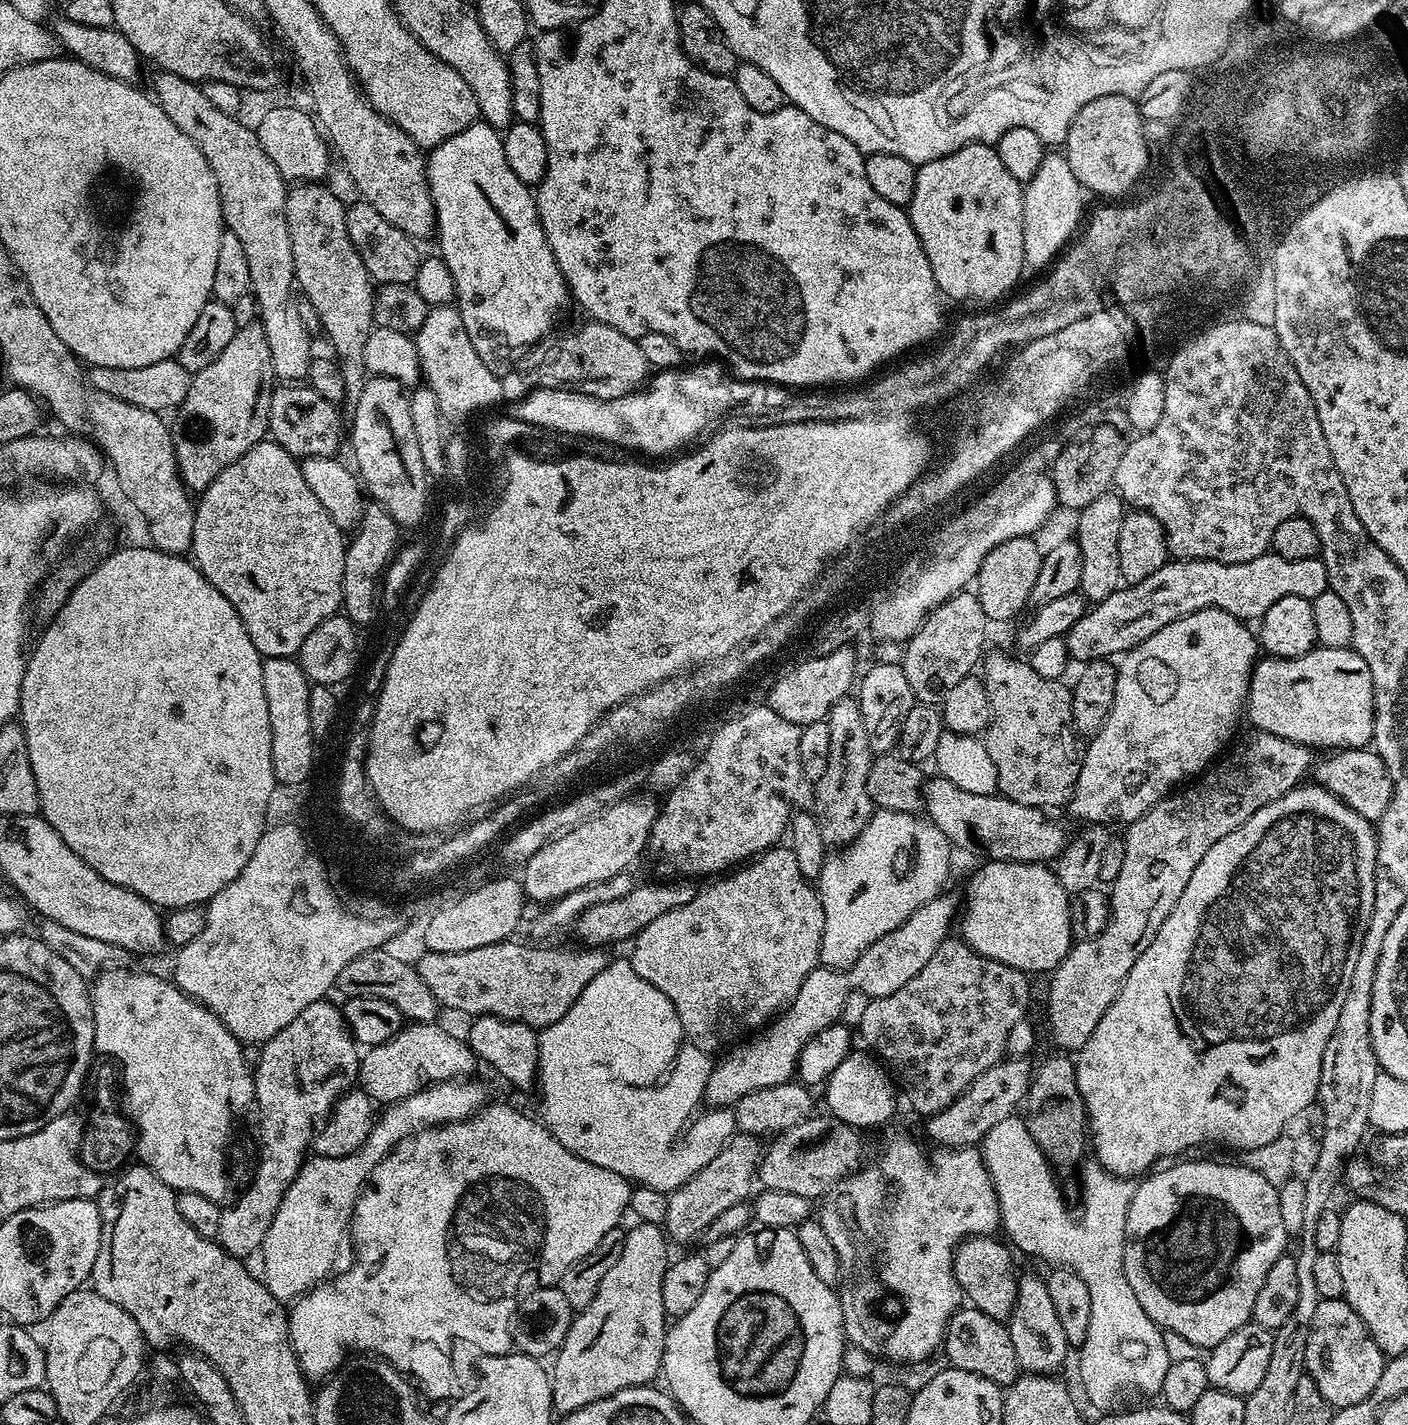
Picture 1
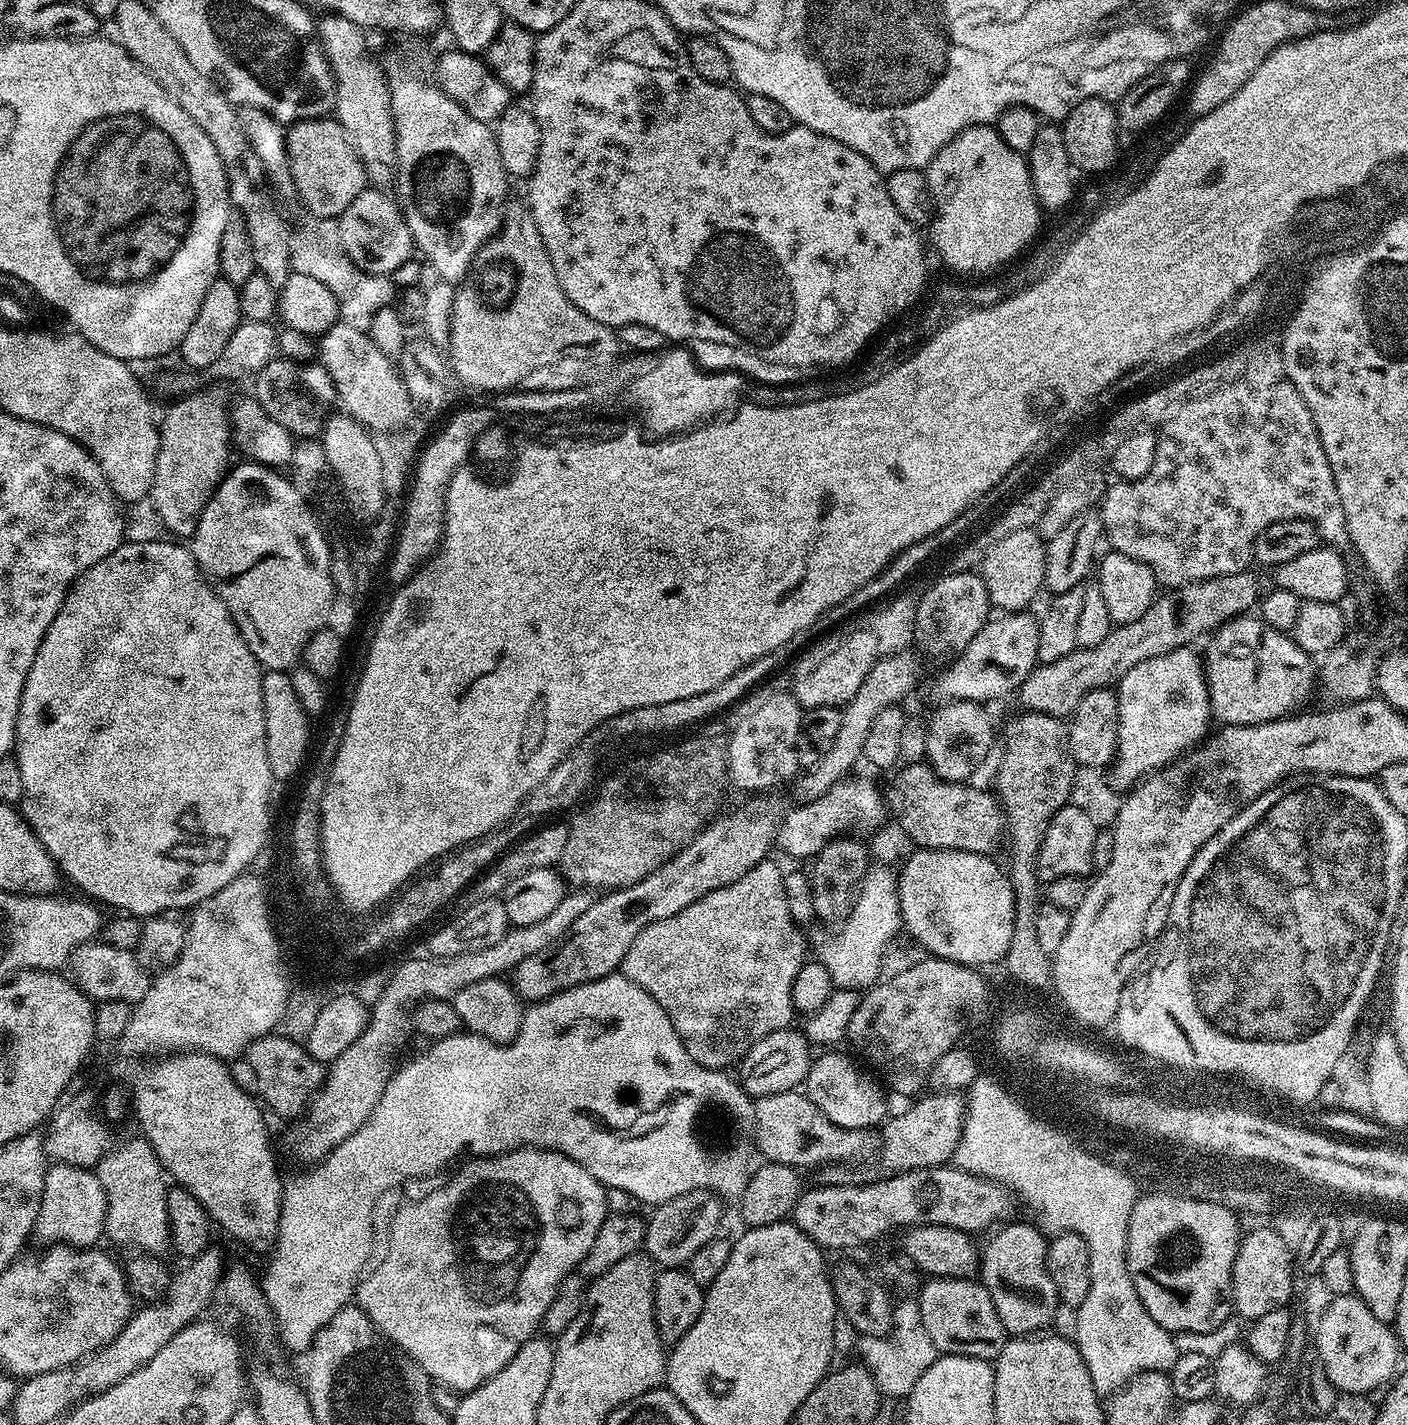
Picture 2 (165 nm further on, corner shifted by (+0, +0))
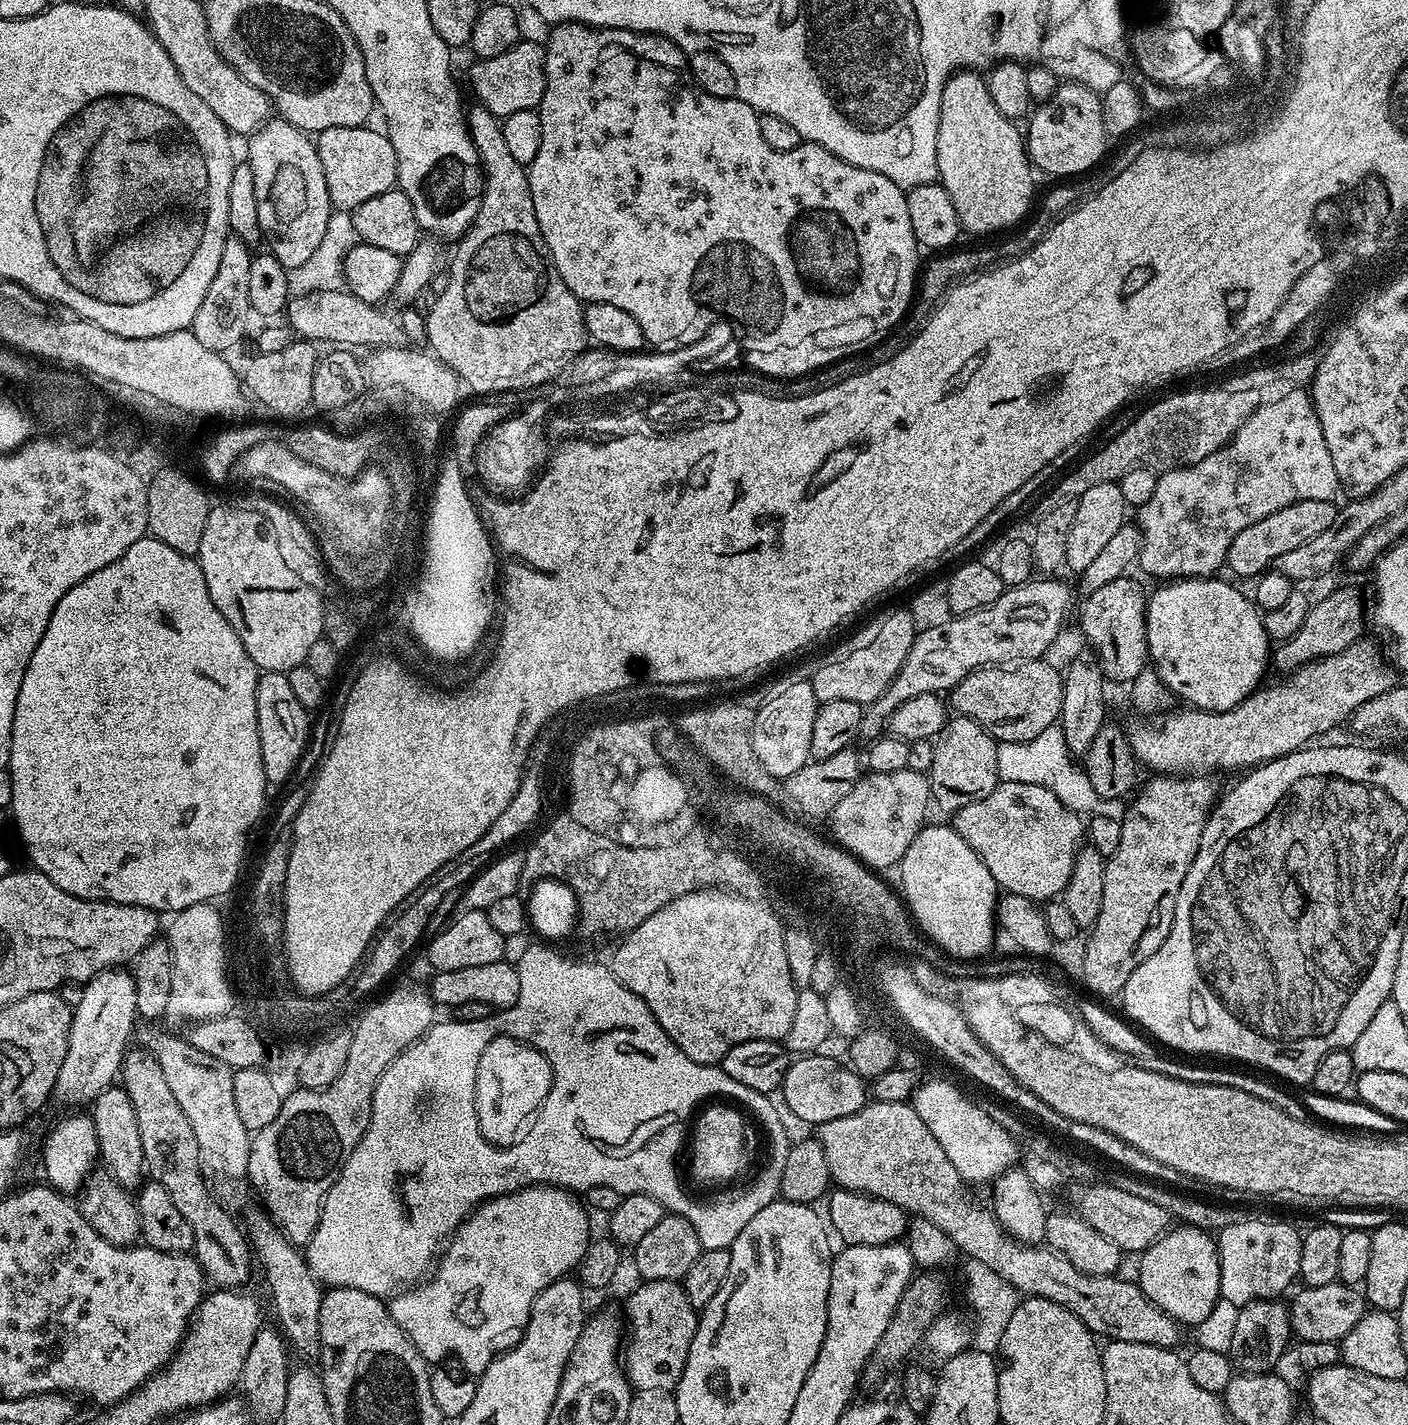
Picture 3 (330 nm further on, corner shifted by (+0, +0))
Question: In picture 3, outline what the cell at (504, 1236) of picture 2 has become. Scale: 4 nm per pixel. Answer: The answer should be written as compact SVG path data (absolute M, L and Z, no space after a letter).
M554 1184L529 1186L517 1192L511 1192L505 1196L496 1196L492 1200L484 1201L483 1204L478 1205L478 1207L460 1223L459 1228L452 1233L450 1243L443 1249L442 1255L438 1260L438 1267L435 1271L427 1278L405 1287L403 1291L401 1291L404 1292L401 1296L399 1296L399 1294L393 1295L390 1300L394 1322L398 1322L400 1329L410 1338L410 1342L413 1346L420 1351L420 1356L423 1360L429 1362L444 1362L449 1358L455 1358L465 1372L469 1374L479 1374L485 1372L490 1366L490 1362L494 1362L497 1356L510 1351L512 1347L520 1341L528 1325L528 1319L532 1313L532 1307L536 1301L536 1296L542 1294L542 1290L546 1290L546 1286L550 1286L554 1281L567 1277L569 1273L571 1273L568 1271L570 1271L571 1268L573 1271L588 1252L588 1245L590 1243L590 1235L588 1236L588 1216L590 1217L590 1212L582 1203L581 1197L579 1200L576 1196L579 1195L573 1194L567 1188L558 1188Z

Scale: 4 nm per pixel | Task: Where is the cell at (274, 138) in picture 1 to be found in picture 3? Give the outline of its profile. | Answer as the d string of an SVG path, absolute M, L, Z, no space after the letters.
M334 126L318 133L314 143L322 162L322 174L326 174L326 190L330 190L333 209L357 208L362 202L397 187L398 158L383 131L375 132L372 126Z

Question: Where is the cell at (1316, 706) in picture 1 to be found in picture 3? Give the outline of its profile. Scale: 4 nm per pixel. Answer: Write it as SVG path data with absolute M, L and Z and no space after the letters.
M1185 578L1183 580L1174 580L1164 582L1159 585L1160 589L1156 593L1147 597L1148 609L1144 617L1146 618L1146 634L1148 635L1148 654L1150 657L1151 667L1160 676L1160 681L1163 682L1165 689L1169 693L1172 692L1176 696L1181 696L1184 699L1185 705L1199 708L1202 712L1225 712L1234 706L1242 703L1247 696L1251 696L1253 692L1261 687L1260 679L1264 676L1264 671L1267 670L1268 664L1270 668L1270 641L1268 632L1264 629L1264 617L1259 608L1251 599L1248 600L1235 588L1232 584L1227 584L1221 578Z

